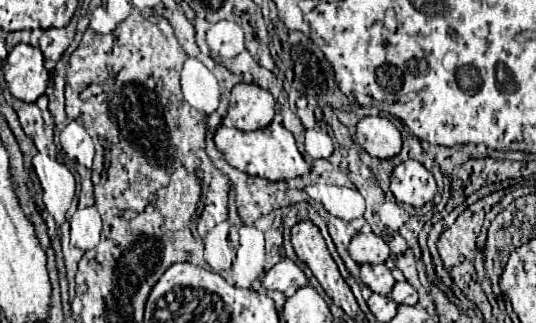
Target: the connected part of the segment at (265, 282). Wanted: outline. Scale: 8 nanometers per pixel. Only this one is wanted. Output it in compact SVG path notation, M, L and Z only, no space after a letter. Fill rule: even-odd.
M282 259L280 263L276 263L276 265L266 273L266 277L262 279L262 287L268 289L268 291L288 293L288 291L300 289L302 285L308 285L306 275L304 275L302 269L300 269L294 261L290 261L290 259Z

